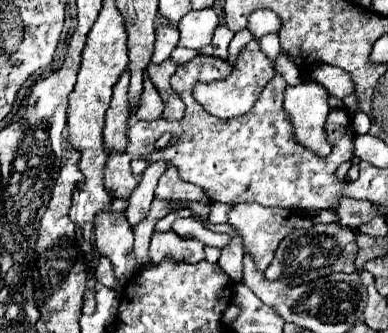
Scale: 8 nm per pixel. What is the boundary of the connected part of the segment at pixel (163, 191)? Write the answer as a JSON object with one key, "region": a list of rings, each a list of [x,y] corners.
{"region":[[[168,167],[166,173],[160,177],[158,181],[158,187],[154,191],[154,197],[156,199],[162,199],[162,201],[200,201],[200,203],[210,203],[208,195],[204,193],[204,189],[188,183],[188,181],[182,181],[180,175],[178,175],[178,169],[176,167]]]}

